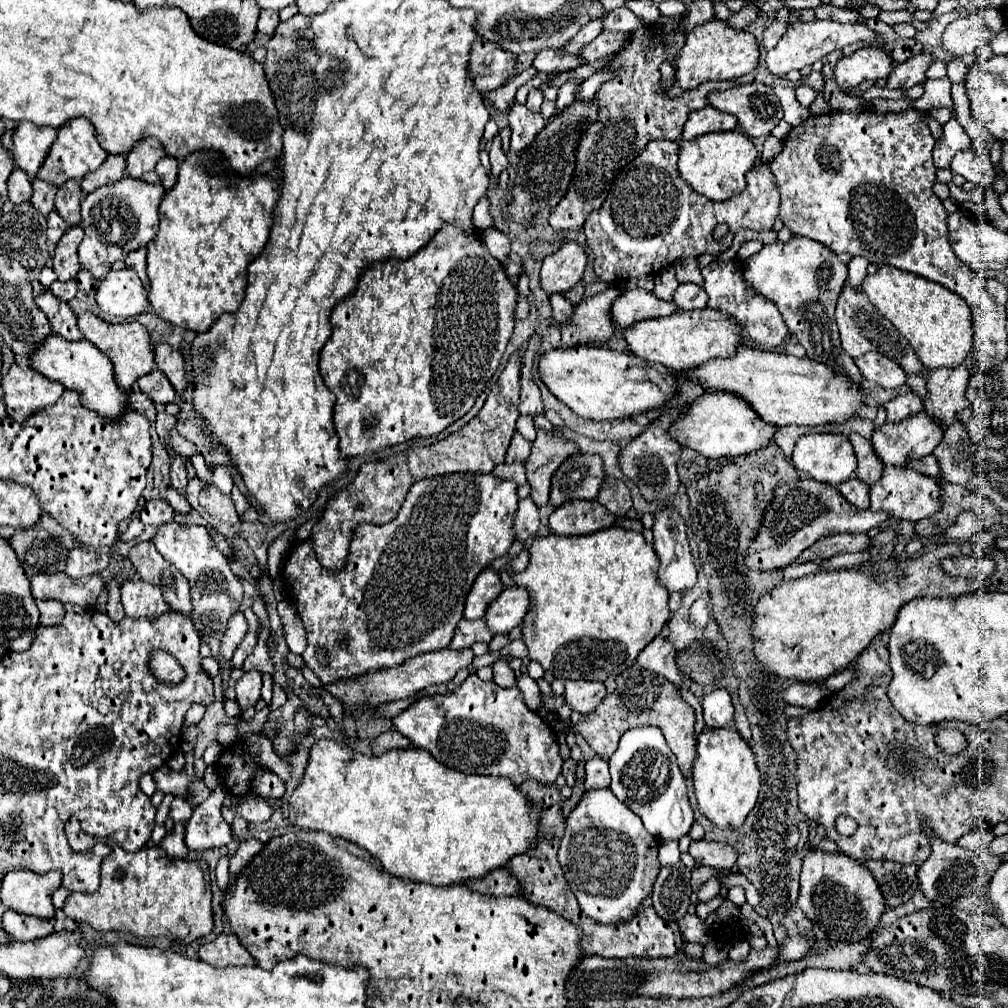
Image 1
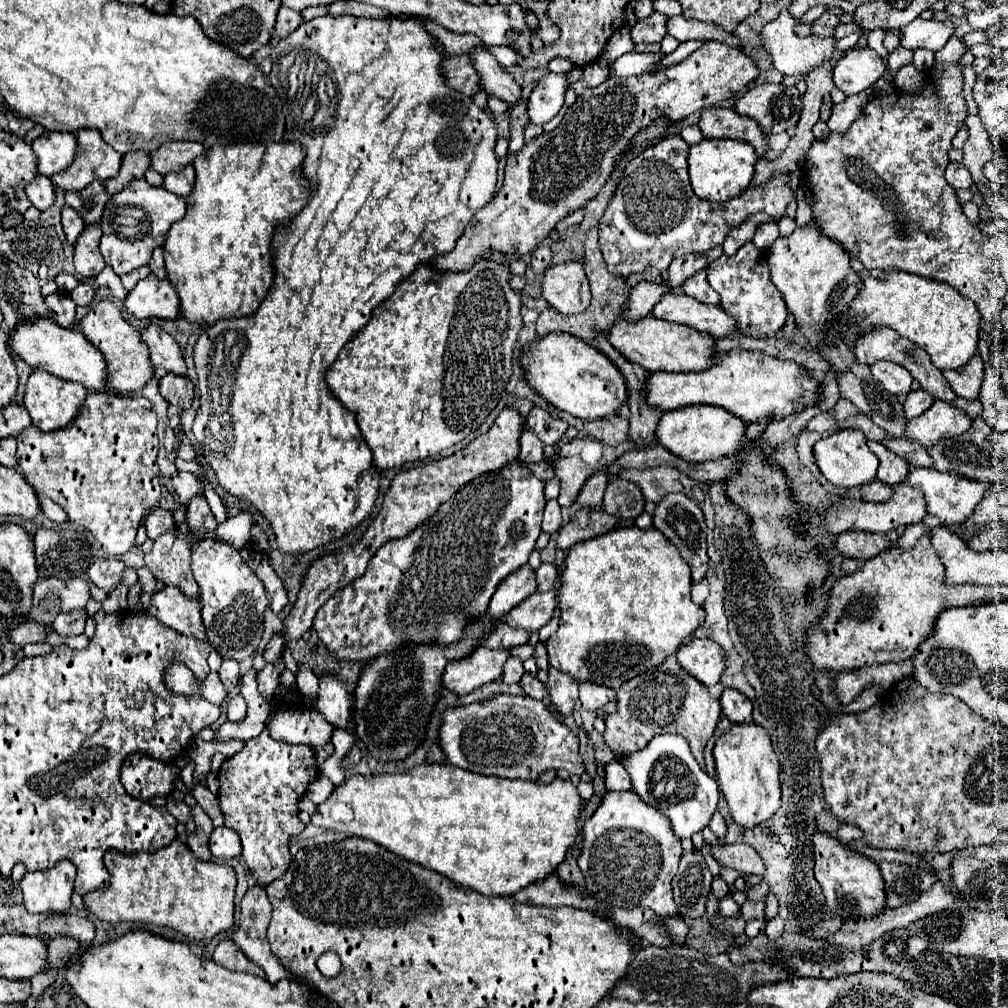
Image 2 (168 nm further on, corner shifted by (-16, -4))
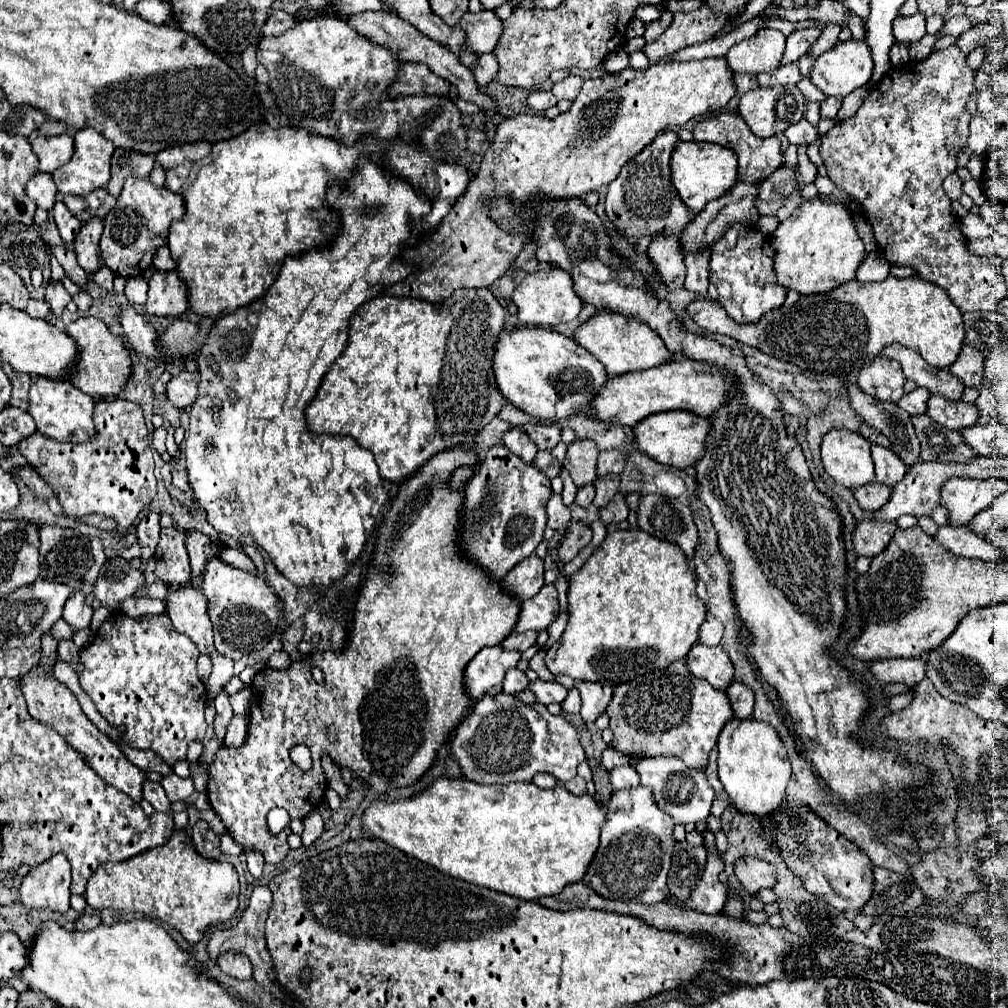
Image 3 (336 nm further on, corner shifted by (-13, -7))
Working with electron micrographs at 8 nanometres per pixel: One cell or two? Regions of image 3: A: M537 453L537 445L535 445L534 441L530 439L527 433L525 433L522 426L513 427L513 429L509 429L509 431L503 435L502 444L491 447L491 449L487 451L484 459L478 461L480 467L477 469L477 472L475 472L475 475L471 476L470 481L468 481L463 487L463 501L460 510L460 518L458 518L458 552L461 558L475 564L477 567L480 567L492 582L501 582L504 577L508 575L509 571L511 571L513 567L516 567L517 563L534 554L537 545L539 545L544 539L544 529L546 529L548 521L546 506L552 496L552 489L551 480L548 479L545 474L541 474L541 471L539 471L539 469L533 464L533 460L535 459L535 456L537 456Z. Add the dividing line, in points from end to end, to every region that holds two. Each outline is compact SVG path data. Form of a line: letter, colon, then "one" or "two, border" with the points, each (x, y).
A: two, border (502, 444), (522, 460), (532, 464)

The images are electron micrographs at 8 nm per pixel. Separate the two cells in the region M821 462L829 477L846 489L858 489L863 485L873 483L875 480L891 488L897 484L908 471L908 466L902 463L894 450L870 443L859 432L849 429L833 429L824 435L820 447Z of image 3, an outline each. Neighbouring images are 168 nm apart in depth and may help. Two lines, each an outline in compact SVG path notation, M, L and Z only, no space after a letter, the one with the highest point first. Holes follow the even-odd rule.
M833 429L824 435L820 457L834 483L846 489L858 489L876 480L870 451L872 443L859 432Z
M872 444L870 451L877 482L891 488L906 475L908 466L902 463L900 457L894 453L894 450L885 448L882 445Z

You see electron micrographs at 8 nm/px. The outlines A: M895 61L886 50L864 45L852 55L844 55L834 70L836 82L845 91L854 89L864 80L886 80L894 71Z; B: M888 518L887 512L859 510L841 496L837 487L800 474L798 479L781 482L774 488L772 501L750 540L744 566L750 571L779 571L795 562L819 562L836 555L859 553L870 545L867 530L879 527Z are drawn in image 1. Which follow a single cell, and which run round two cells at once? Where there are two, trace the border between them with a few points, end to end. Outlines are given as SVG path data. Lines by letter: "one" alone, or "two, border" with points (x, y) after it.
A: one
B: two, border (865, 533), (837, 531), (823, 535), (806, 547), (797, 556), (796, 561)

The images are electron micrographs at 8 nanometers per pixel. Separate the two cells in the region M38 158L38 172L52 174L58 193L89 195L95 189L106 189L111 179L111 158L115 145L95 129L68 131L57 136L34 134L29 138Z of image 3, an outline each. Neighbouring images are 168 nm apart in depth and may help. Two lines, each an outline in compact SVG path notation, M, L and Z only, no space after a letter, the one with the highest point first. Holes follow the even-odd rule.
M80 129L73 133L74 152L69 163L52 173L58 193L63 195L89 195L95 189L106 189L111 179L111 158L115 145L95 129Z
M71 131L57 136L34 134L29 138L38 158L38 172L52 174L69 163L74 152L74 136Z

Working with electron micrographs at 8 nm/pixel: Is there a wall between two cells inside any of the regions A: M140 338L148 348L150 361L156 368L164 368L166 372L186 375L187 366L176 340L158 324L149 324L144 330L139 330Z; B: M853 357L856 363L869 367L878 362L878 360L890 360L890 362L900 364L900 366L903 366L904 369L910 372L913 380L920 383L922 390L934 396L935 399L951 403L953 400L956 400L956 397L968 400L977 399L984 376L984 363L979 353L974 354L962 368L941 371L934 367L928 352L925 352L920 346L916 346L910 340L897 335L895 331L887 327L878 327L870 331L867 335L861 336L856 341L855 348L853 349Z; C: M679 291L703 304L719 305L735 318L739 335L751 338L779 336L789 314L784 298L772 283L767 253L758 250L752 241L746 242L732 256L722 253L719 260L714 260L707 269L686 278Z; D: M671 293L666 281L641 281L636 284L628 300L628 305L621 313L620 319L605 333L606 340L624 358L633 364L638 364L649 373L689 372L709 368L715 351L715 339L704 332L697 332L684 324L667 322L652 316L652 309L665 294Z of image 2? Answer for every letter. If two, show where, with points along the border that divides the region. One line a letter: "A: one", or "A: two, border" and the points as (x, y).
A: one
B: two, border (943, 371), (943, 377), (957, 396)
C: two, border (707, 269), (707, 281), (719, 297), (719, 304)
D: two, border (650, 315), (648, 314), (634, 321), (620, 319)

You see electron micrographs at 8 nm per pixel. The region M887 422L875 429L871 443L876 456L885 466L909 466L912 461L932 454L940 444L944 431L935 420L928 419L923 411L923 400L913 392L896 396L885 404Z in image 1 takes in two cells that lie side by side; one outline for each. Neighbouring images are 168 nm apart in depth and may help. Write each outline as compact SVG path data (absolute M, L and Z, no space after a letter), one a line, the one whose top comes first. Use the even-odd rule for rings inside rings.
M913 392L896 396L885 404L887 412L887 422L897 424L904 419L917 416L919 412L923 412L923 400Z
M924 411L917 416L904 419L897 424L885 422L880 428L875 429L871 443L876 456L880 458L885 466L909 466L912 461L919 460L932 454L936 446L940 444L944 431L935 420L928 419Z

